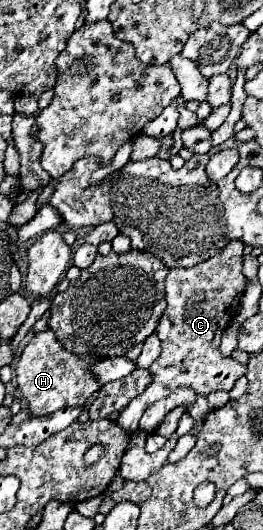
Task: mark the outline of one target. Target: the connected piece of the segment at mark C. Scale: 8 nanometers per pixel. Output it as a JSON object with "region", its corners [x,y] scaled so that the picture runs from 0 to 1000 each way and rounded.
{"region":[[[890,453],[783,494],[730,506],[646,509],[631,525],[631,581],[593,619],[616,645],[616,664],[563,694],[586,706],[578,725],[532,747],[517,747],[441,792],[471,819],[494,823],[517,815],[548,774],[593,755],[631,751],[677,728],[722,728],[745,736],[745,743],[798,743],[821,736],[882,736],[890,721],[935,706],[928,687],[844,672],[829,660],[837,638],[905,589],[913,562],[935,543],[935,525],[920,517],[920,472],[928,460]]]}

